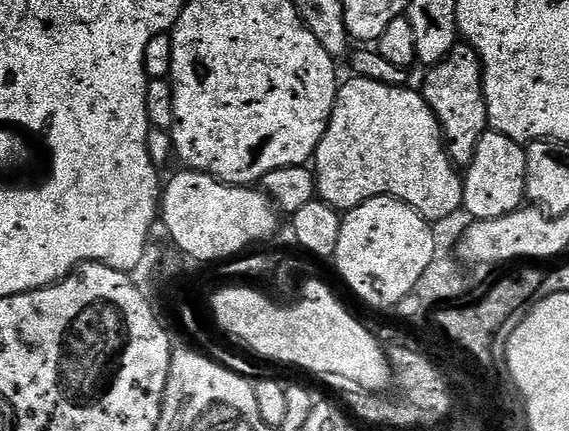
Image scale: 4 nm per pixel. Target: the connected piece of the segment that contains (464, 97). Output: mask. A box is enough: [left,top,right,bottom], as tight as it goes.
[420,43,488,167]

